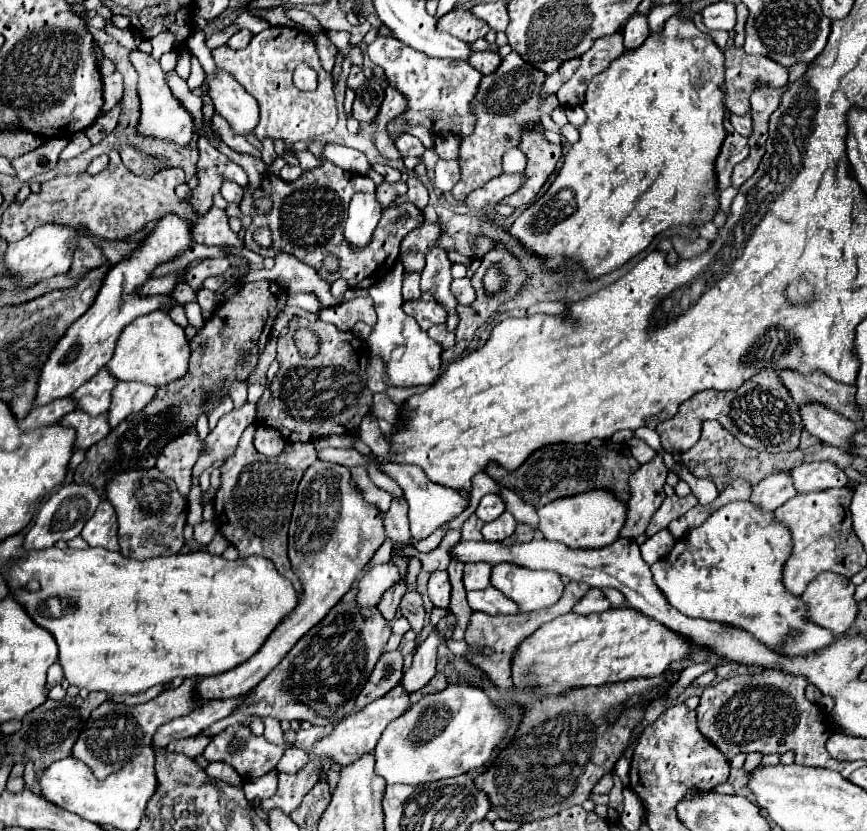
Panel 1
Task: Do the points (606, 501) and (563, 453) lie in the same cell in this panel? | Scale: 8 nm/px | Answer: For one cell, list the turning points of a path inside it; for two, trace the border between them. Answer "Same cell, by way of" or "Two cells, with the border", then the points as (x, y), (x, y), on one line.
Two cells, with the border (543, 507), (567, 496), (594, 491), (595, 488), (613, 491), (622, 501), (627, 503)

